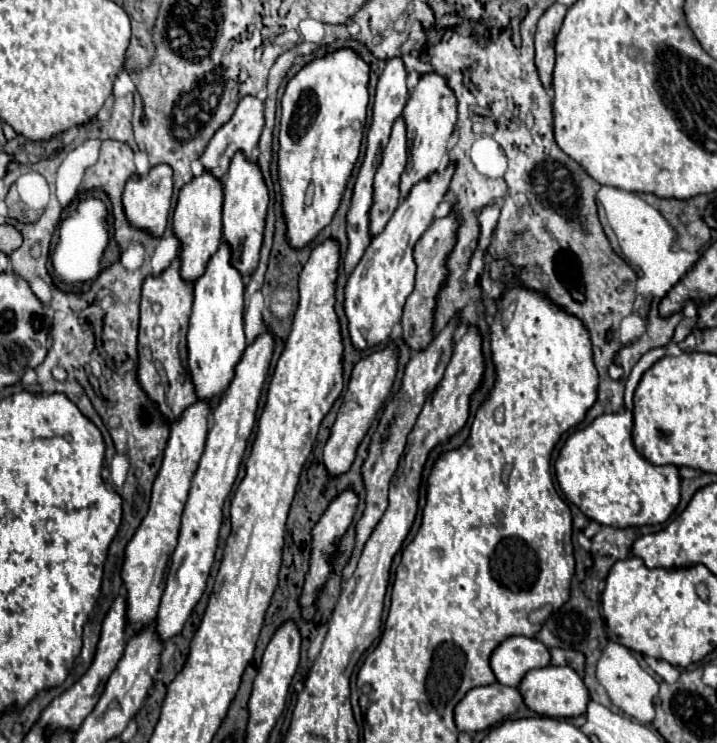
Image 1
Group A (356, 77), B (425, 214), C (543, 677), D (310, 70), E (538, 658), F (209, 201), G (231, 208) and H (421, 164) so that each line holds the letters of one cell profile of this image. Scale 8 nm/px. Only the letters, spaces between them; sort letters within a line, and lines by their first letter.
A D
B
C
E
F
G
H

